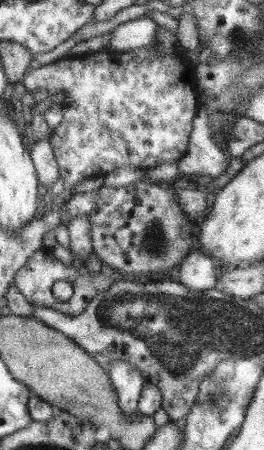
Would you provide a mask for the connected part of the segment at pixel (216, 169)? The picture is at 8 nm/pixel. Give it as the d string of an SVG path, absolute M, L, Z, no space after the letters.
M198 106L193 119L193 131L189 135L189 145L185 157L177 161L179 175L202 175L210 180L220 178L227 168L228 159L212 140L205 108Z

